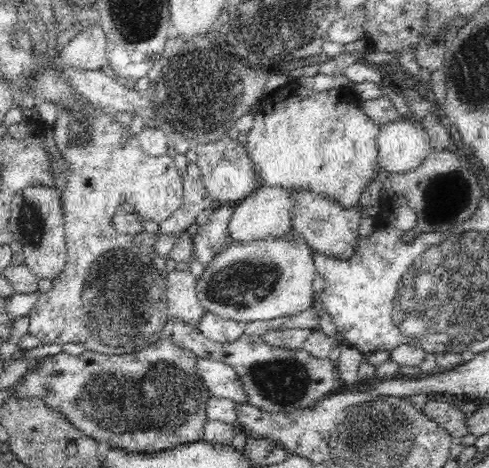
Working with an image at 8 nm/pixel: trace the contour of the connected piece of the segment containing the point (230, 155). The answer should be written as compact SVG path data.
M226 135L216 142L195 144L194 148L202 183L217 205L242 201L258 188L258 172L254 170L254 163L248 158L244 144L236 141L235 137Z

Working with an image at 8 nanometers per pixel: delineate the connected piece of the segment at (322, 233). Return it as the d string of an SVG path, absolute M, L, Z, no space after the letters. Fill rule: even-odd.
M295 190L294 196L293 230L314 252L342 259L355 254L360 219L364 217L359 206L346 209L324 195L306 190Z

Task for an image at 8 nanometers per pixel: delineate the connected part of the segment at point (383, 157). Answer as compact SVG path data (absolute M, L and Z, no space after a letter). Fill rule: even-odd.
M400 118L380 127L378 138L378 166L388 174L402 174L416 170L426 155L434 150L428 130L422 125Z

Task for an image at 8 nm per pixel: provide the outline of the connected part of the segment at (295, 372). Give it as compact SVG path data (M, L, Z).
M170 318L162 327L161 337L175 346L190 350L198 359L214 359L232 366L244 385L248 403L269 413L291 413L296 409L310 408L339 390L335 361L316 358L303 349L284 350L267 346L261 336L243 334L235 342L211 342L198 331L196 325Z

